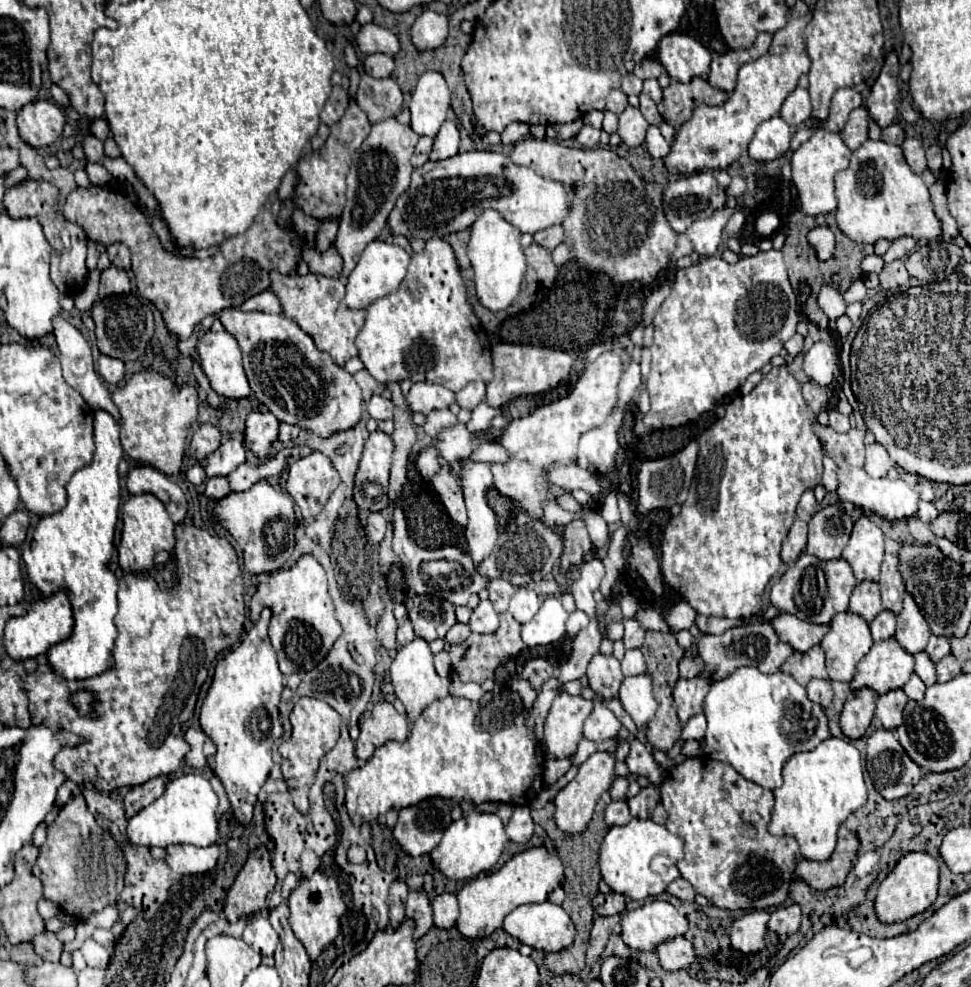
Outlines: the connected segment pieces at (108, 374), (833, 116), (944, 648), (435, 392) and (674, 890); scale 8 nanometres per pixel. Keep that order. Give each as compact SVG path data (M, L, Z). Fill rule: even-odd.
M100 356L98 372L108 384L118 384L124 378L124 362L110 356Z
M852 88L836 90L836 94L832 96L830 120L824 124L824 128L830 132L842 132L842 128L848 120L848 114L860 106L862 106L862 96L856 90L852 90Z
M932 634L930 636L930 642L926 646L926 652L930 654L930 658L934 662L938 662L946 654L950 654L950 642L948 642L948 638L936 638L936 634Z
M418 382L418 384L412 384L406 398L408 398L412 412L428 414L432 410L448 408L454 402L454 392L450 392L448 388L438 386L438 384Z
M676 878L674 882L670 882L670 886L666 890L672 896L678 896L680 900L686 900L686 902L694 902L694 896L696 896L692 884L688 880L684 880L684 878Z

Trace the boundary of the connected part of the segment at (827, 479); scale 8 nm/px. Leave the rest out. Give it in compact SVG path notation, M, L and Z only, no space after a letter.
M824 456L824 471L822 475L822 485L827 492L834 492L838 487L837 479L838 466L834 464L832 458Z

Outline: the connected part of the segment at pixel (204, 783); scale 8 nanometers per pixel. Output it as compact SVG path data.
M184 774L180 778L172 778L158 800L154 800L150 806L142 808L136 816L128 820L126 834L132 844L146 848L166 848L170 844L210 846L218 840L216 808L218 796L214 794L210 782L202 774Z

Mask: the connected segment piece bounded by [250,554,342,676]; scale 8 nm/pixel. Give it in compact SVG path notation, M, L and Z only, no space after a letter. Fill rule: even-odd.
M304 554L290 570L281 569L280 572L270 574L268 584L260 584L258 592L252 596L252 604L250 604L252 622L258 620L258 614L264 608L260 596L266 594L268 594L266 606L272 610L268 636L276 650L280 672L288 676L292 672L312 670L330 652L332 644L342 634L342 628L334 618L334 604L328 594L324 568L310 554ZM268 586L270 586L270 594L268 594Z

